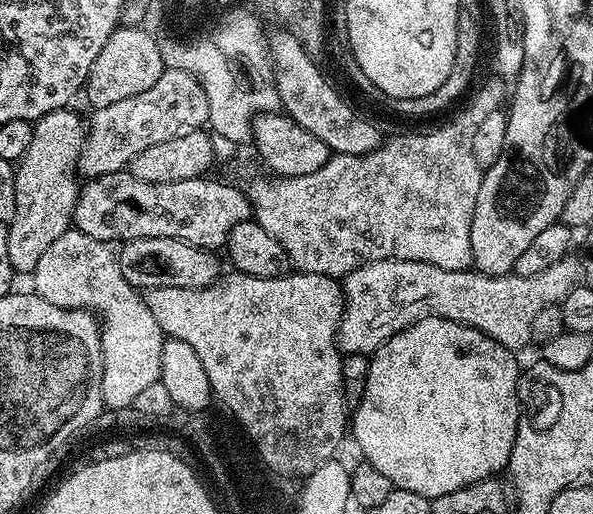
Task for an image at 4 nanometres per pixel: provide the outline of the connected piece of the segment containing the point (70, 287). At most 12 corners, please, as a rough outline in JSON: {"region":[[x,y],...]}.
{"region":[[70,229],[39,257],[43,301],[99,316],[101,392],[132,408],[166,336],[114,248]]}

